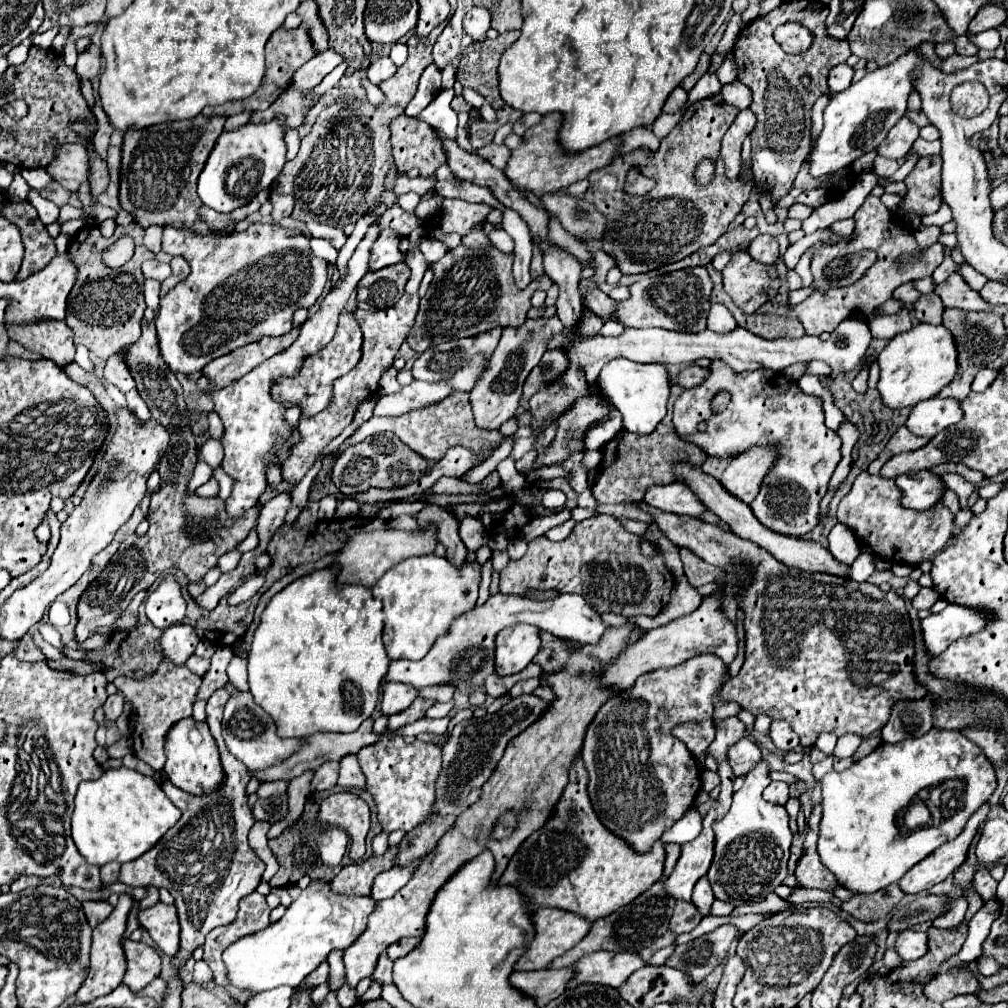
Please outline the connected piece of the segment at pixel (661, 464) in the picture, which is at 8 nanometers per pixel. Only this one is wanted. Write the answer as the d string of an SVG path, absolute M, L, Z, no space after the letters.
M658 424L658 428L648 436L630 434L624 430L602 448L602 454L604 474L600 474L598 482L592 486L594 498L598 502L632 502L632 504L640 502L650 486L676 482L678 476L674 472L674 464L686 462L694 468L700 468L706 460L706 454L702 454L698 446L682 442L682 438L674 434L674 428L666 424Z

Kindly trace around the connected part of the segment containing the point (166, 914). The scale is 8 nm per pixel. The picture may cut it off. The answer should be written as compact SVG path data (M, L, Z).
M156 902L154 906L138 912L138 922L148 930L150 938L166 956L174 956L178 952L180 926L176 906Z

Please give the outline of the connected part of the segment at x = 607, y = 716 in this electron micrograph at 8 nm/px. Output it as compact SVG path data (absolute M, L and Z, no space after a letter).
M698 654L674 668L642 674L642 678L638 678L628 690L610 696L598 710L598 716L590 722L582 744L582 760L590 774L588 796L598 820L632 850L640 854L650 850L662 832L682 818L698 796L702 774L698 762L686 746L670 734L670 730L686 720L710 720L714 712L712 696L728 678L728 668L722 666L720 658L714 658L712 654Z

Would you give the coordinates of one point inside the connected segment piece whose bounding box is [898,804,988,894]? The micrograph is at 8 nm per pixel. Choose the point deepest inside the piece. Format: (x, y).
(945, 860)

